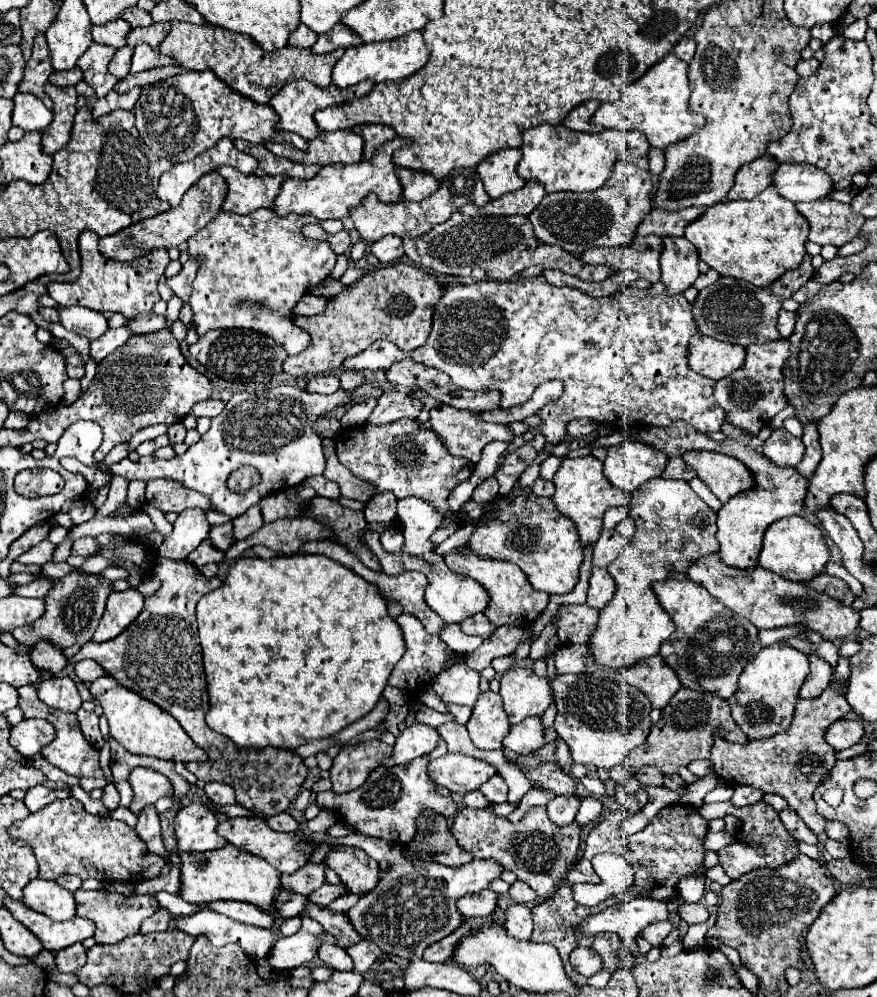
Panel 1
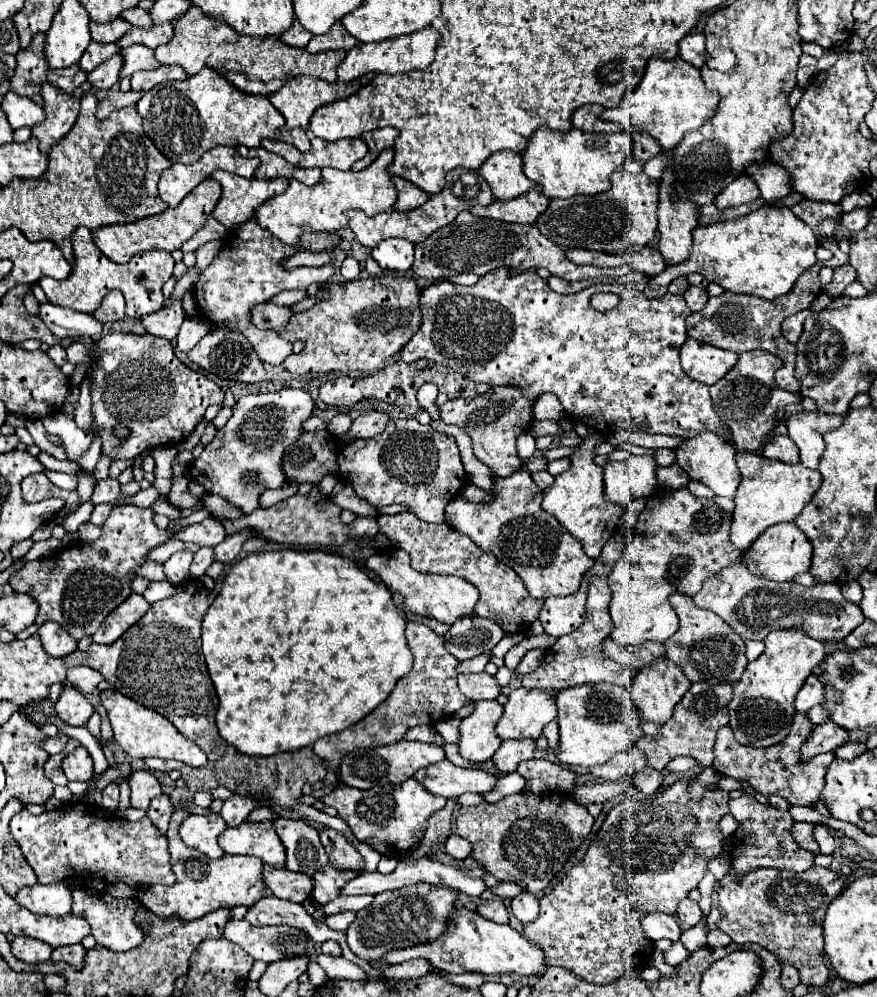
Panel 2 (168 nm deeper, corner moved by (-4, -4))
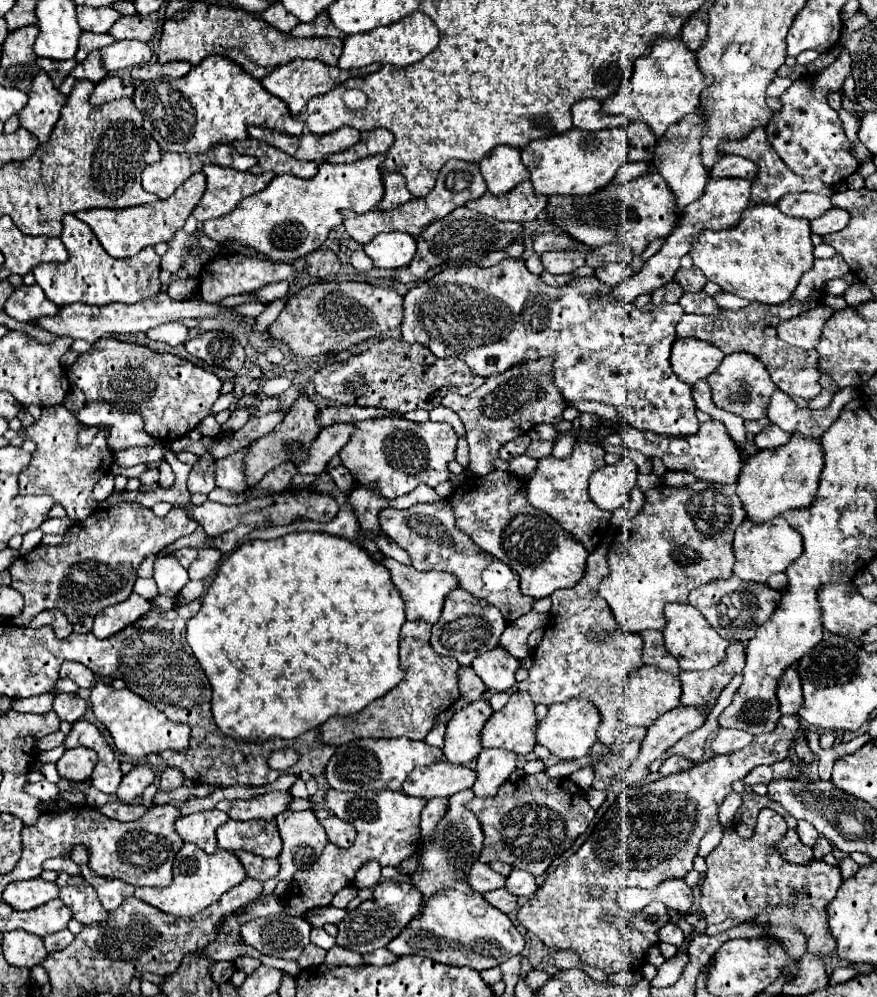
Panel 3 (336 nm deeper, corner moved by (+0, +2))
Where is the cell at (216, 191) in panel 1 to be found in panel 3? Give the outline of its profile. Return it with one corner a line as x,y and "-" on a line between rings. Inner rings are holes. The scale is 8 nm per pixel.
198,172
198,174
192,174
180,186
180,190
176,190
176,194
168,200
158,200
154,204
144,204
144,206
128,208
128,210
126,208
124,210
104,210
104,208
84,210
84,212
78,212
76,218
86,222
92,228
92,232
100,240
102,248
110,256
130,258
130,256
138,254
144,246
154,246
158,242
170,242
172,236
184,226
186,218
192,214
192,210
200,202
204,188
206,188
206,176
202,172

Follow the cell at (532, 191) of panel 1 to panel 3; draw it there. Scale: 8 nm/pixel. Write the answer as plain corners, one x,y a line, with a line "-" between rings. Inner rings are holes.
526,180
502,196
484,194
478,200
466,202
466,206
474,212
480,212
480,214
496,218
496,220
530,222
546,208
546,202
548,202
548,198
538,196
532,188
532,182

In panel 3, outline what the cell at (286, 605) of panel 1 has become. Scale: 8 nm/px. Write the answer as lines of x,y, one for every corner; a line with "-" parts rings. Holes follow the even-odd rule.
294,532
280,536
276,540
252,540
236,548
222,564
220,570
206,590
202,598
202,608
196,616
188,620
186,636
192,652
196,654
204,674
212,684
212,714
214,722
226,736
234,738
236,742
266,742
270,738
298,738
300,734
320,728
332,716
350,716
360,712
372,700
390,692
402,678
404,670
398,662
398,638
400,628
406,622
404,616
404,600
400,598
398,590
392,588
392,580
388,570
374,562
364,548
356,542
344,540
340,536
330,536
324,532

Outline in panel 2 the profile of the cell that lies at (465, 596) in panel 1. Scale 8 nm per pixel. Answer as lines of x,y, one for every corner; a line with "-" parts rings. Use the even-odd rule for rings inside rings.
380,550
372,554
366,560
366,568
378,574
384,584
394,592
404,598
404,608
410,614
418,616
428,616
444,624
456,622
456,618
462,618
464,614
472,614
476,600
478,600
478,590
466,580
460,580
456,576
442,576
442,574
420,574
412,570
408,554
402,550

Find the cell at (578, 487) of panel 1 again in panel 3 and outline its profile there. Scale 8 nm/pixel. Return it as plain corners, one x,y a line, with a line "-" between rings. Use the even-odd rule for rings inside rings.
576,442
574,452
564,460
558,460
552,456
540,458
536,474
528,480
528,486
526,486
528,502
534,504
538,510
544,510
546,514
550,514
566,532
570,532
576,540
580,540
588,552
592,552
598,546
612,516
610,512
600,510
588,496
588,478
602,464
604,464
602,444

